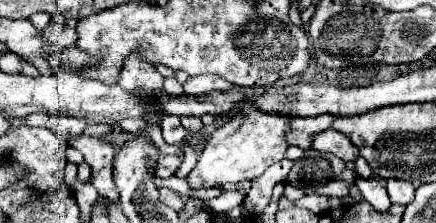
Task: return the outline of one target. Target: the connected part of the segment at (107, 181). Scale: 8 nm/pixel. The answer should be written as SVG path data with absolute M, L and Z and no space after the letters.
M87 134L73 136L67 140L67 144L85 156L85 162L91 166L91 184L97 188L97 192L101 196L111 196L117 204L119 192L115 192L115 182L111 174L111 160L115 156L113 146L109 146L99 136L87 136Z

